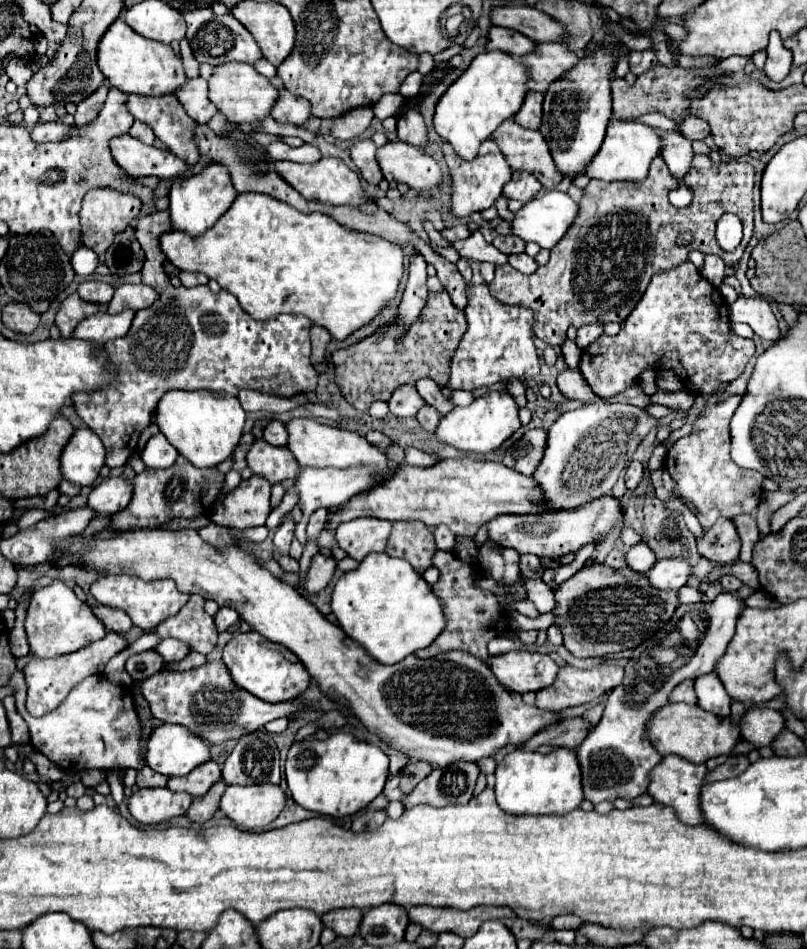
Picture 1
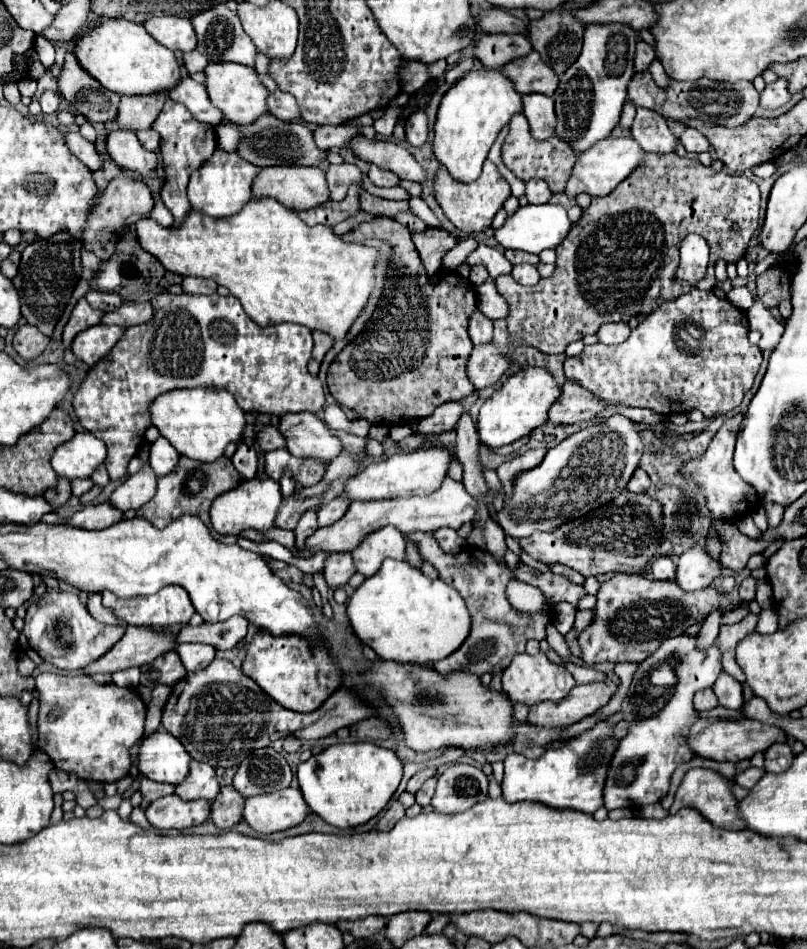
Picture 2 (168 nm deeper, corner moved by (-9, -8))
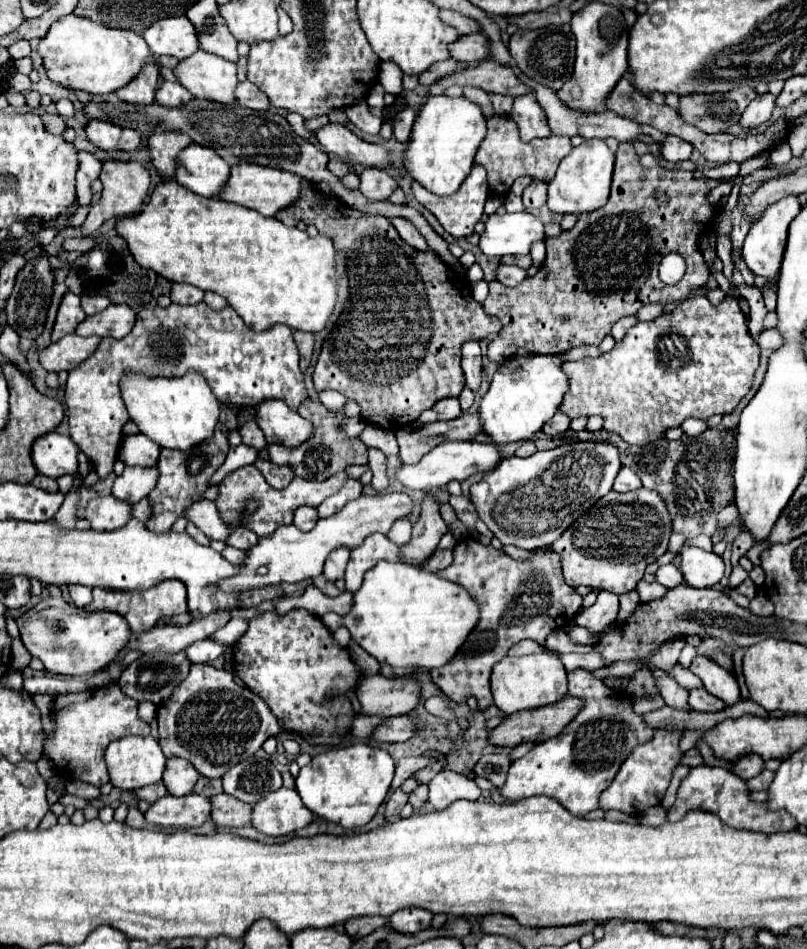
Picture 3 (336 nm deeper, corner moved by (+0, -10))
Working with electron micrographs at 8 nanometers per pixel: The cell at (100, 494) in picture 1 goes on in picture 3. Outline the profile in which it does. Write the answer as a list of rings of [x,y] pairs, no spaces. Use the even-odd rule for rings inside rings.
[[[135,466],[135,468],[125,468],[121,476],[117,476],[113,484],[113,496],[131,504],[137,504],[141,498],[145,498],[157,484],[159,470],[157,466]]]

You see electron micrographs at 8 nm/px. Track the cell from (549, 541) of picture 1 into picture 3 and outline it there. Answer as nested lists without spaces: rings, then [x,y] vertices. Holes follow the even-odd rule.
[[[639,488],[619,494],[611,490],[603,496],[603,506],[593,508],[575,520],[551,546],[561,554],[565,582],[573,588],[585,584],[613,594],[625,594],[637,586],[649,564],[657,562],[669,546],[671,516],[655,490]]]

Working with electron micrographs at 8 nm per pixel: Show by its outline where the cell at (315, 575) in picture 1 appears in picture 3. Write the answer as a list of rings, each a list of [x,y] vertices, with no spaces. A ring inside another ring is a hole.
[[[349,548],[333,550],[325,560],[325,570],[323,570],[325,578],[331,582],[335,582],[337,578],[343,578],[347,562],[349,562]]]

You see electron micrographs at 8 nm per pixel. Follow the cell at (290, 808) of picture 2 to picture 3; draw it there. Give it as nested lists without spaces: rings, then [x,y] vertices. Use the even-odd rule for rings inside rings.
[[[279,788],[253,808],[253,826],[267,836],[285,836],[313,822],[313,812],[299,800],[297,790]]]

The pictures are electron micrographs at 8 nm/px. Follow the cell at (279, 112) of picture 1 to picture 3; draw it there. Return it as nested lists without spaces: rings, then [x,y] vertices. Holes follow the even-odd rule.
[[[249,80],[241,82],[237,88],[235,88],[235,96],[237,96],[237,102],[245,108],[251,108],[251,110],[269,110],[269,100],[267,96],[263,96],[263,92],[251,84]]]

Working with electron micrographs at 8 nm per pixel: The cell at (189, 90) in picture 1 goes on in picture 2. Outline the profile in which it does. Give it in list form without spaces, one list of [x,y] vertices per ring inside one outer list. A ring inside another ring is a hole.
[[[184,78],[174,90],[170,90],[168,96],[172,100],[182,102],[190,110],[190,114],[202,124],[218,126],[224,116],[216,106],[212,106],[208,92],[206,92],[206,86],[194,82],[192,78]]]

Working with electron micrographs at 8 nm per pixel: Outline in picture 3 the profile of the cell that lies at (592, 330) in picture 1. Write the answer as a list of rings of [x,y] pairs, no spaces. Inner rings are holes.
[[[627,316],[627,318],[621,318],[615,326],[613,326],[613,330],[611,330],[611,334],[613,334],[613,338],[619,342],[623,336],[625,336],[625,332],[631,328],[631,326],[635,326],[637,324],[637,318],[635,316]]]

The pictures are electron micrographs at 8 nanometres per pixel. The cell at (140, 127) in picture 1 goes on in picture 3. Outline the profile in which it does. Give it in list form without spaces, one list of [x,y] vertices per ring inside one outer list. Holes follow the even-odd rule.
[[[123,128],[117,148],[119,148],[119,150],[125,150],[125,152],[133,152],[133,150],[137,150],[137,146],[139,146],[139,144],[141,144],[141,134],[139,134],[137,130]]]

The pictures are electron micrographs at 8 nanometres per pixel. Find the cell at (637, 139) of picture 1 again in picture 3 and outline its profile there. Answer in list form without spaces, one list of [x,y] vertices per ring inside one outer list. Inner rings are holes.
[[[583,140],[583,144],[573,148],[571,154],[561,160],[555,178],[549,182],[547,208],[555,214],[583,214],[605,206],[609,198],[613,162],[615,154],[603,140]]]

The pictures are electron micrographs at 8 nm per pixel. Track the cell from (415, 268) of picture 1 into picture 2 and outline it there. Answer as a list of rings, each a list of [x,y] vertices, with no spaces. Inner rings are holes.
[[[428,228],[426,234],[412,234],[412,242],[416,244],[416,252],[426,268],[428,278],[434,278],[434,274],[442,266],[444,254],[452,250],[460,240],[448,230]]]

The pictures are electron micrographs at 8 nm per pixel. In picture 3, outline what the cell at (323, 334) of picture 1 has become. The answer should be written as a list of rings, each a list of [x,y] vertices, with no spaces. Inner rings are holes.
[[[295,330],[295,332],[293,332],[293,340],[295,340],[295,344],[297,344],[297,348],[299,348],[299,356],[301,356],[299,366],[301,366],[301,370],[305,372],[307,366],[309,366],[309,362],[311,362],[311,356],[313,356],[313,334]]]

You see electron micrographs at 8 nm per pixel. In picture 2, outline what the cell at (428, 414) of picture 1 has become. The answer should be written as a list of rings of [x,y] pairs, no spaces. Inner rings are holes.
[[[446,402],[434,410],[432,416],[418,420],[418,432],[424,434],[442,434],[454,430],[458,422],[458,414],[462,414],[460,402]]]

